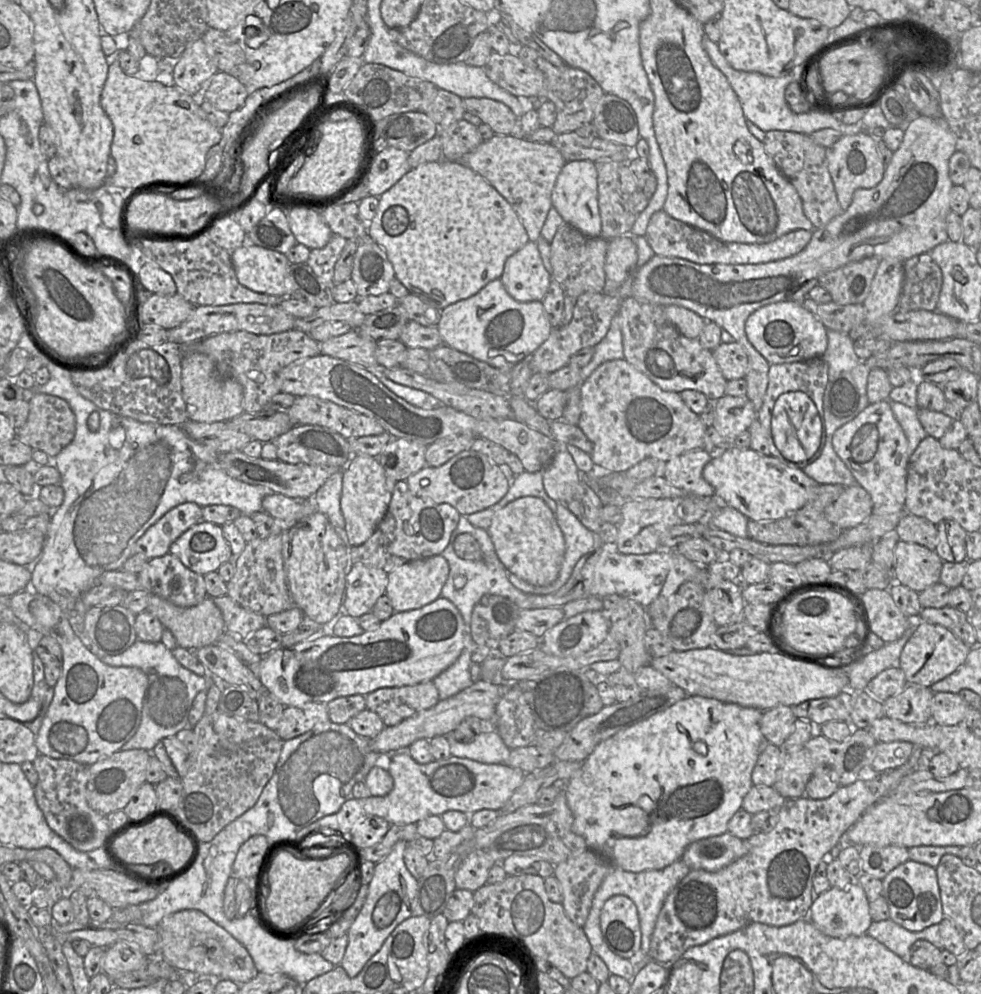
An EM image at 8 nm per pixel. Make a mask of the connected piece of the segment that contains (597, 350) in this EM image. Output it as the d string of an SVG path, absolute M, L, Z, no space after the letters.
M615 315L605 337L594 346L594 355L588 365L581 368L583 379L587 378L605 361L624 359L622 332L619 315Z

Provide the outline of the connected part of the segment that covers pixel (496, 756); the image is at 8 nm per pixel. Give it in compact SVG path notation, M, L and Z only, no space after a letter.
M481 732L472 742L461 743L452 733L444 735L454 757L468 758L480 763L502 764L507 760L510 750L497 732Z

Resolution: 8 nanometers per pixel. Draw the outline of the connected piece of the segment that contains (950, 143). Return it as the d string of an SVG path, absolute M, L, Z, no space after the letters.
M921 115L909 124L900 147L893 153L890 163L886 166L881 182L870 189L857 189L849 208L824 227L815 228L811 240L799 253L781 260L758 264L698 264L683 258L654 255L634 271L631 278L620 286L617 294L622 299L632 296L640 301L663 307L678 305L687 308L706 321L715 322L731 334L747 353L749 369L744 377L747 382L746 396L758 413L768 386L770 364L746 336L745 322L750 314L775 302L803 301L807 293L818 285L821 276L848 263L867 257L906 261L914 256L929 253L937 245L948 241L946 217L951 211L950 191L954 186L949 178L949 159L955 151L956 139L946 120L942 116L932 118Z

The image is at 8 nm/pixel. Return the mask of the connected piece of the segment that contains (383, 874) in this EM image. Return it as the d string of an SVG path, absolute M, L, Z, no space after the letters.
M398 841L389 855L375 865L365 903L347 932L348 945L340 964L351 978L360 973L393 930L412 916L411 903L416 895L418 880L408 871L404 863L404 851L407 845L405 841Z

